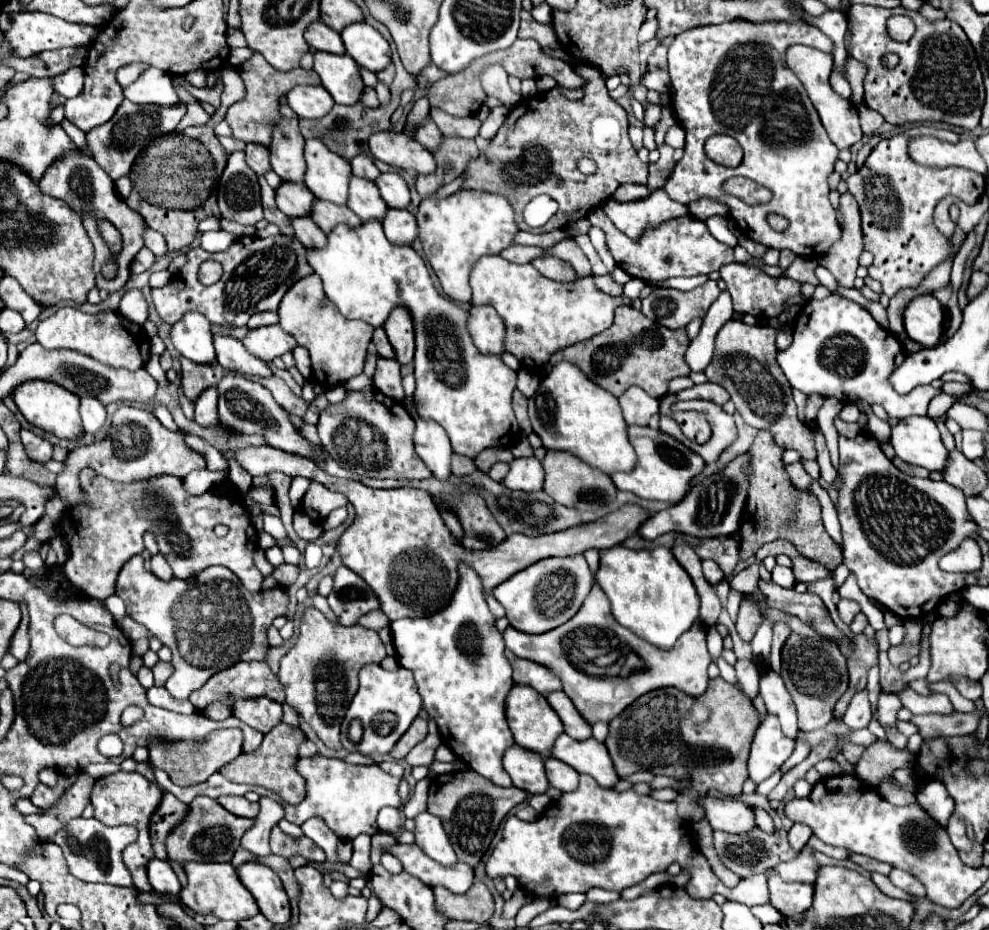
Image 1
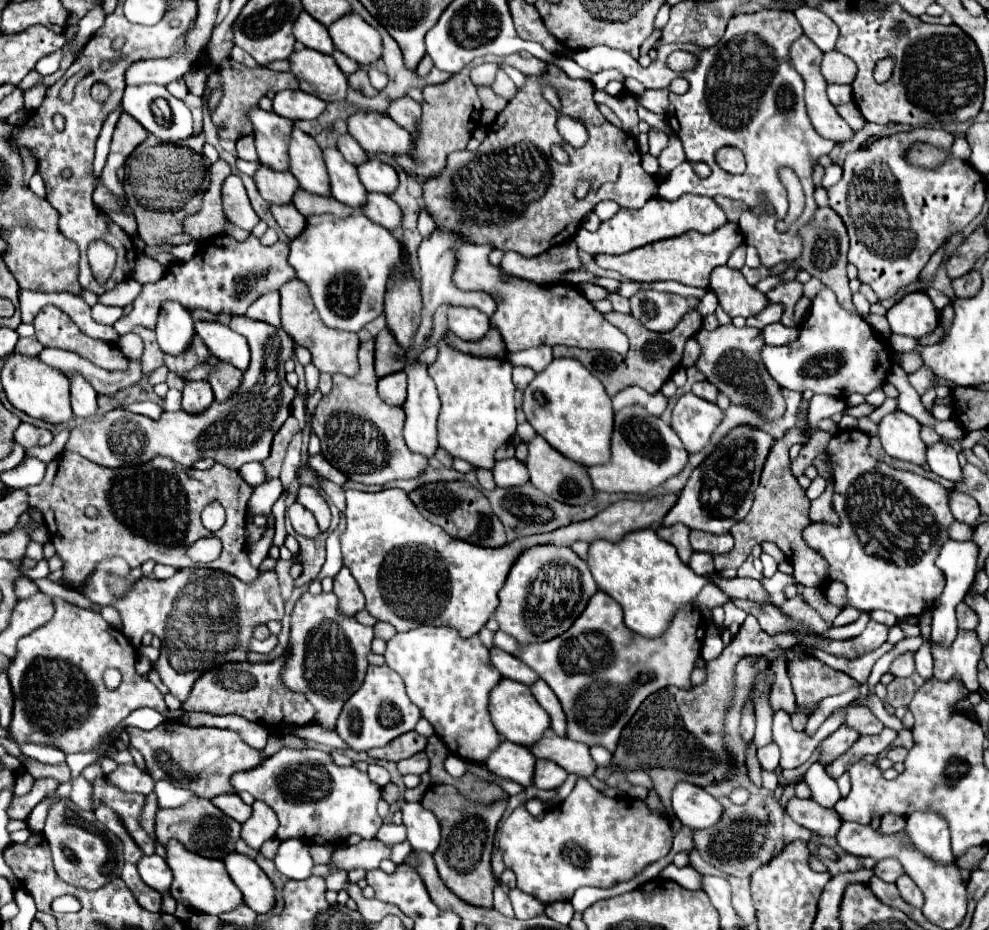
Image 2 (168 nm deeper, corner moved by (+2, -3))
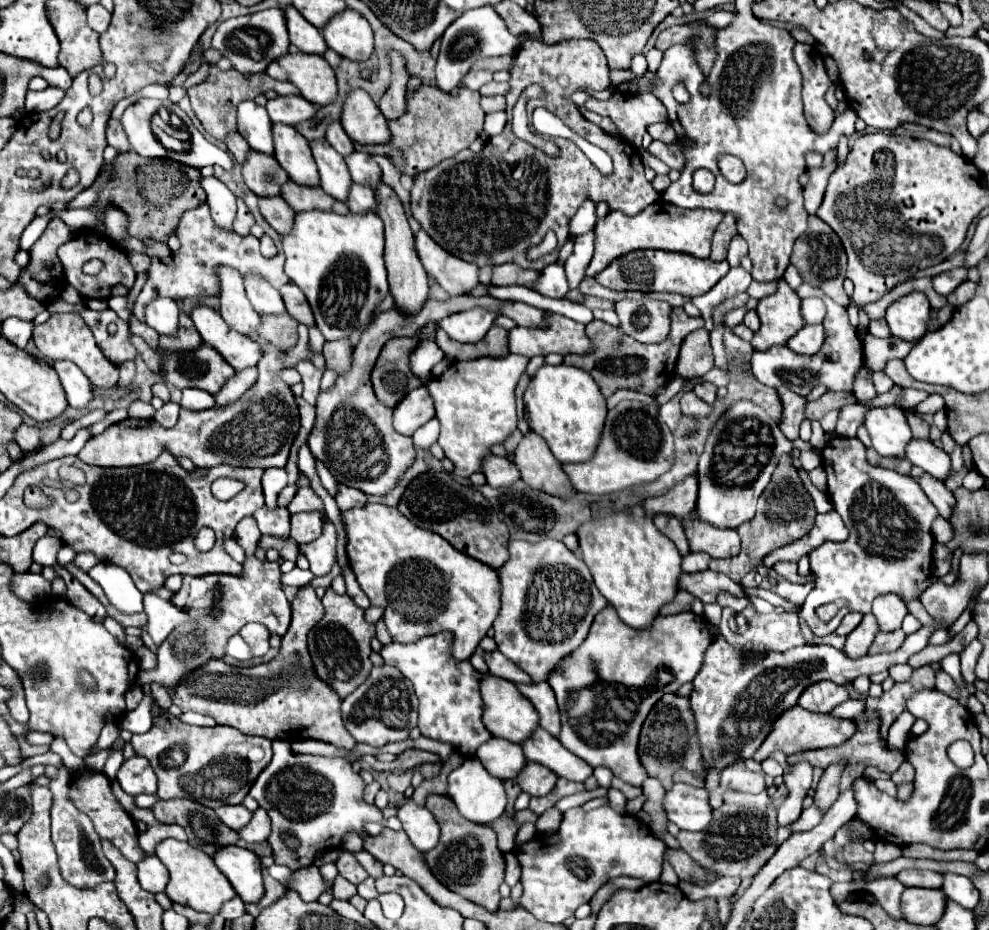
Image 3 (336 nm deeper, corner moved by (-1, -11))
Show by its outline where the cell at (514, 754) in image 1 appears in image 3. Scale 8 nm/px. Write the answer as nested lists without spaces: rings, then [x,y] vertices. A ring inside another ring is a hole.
[[[490,738],[476,750],[476,758],[480,758],[482,766],[496,778],[510,780],[516,778],[516,774],[526,764],[526,758],[522,756],[520,744],[506,742],[502,738]]]

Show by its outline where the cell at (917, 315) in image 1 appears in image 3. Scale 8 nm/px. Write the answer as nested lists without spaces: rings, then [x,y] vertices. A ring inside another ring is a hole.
[[[910,292],[908,296],[898,298],[886,310],[886,322],[892,330],[892,336],[902,340],[916,340],[928,332],[930,304],[922,292]]]

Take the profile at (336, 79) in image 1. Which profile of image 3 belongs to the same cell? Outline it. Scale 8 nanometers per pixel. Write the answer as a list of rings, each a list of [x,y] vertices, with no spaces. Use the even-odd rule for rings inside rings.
[[[284,54],[266,68],[266,74],[294,84],[308,102],[318,106],[330,104],[338,92],[334,70],[318,54]]]

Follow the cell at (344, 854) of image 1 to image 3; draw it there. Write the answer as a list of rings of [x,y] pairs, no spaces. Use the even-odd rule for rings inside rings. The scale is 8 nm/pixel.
[[[336,876],[336,880],[334,880],[334,888],[332,888],[332,894],[334,894],[334,898],[346,900],[346,898],[352,898],[352,896],[357,894],[357,887],[354,886],[352,882],[344,880],[342,876]]]

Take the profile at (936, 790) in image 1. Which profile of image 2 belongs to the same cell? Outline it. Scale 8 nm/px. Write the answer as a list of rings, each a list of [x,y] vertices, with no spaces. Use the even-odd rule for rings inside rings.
[[[935,810],[913,812],[907,818],[905,832],[909,834],[909,840],[915,844],[915,848],[919,848],[923,854],[939,860],[941,864],[955,862],[955,858],[951,856],[947,820]]]

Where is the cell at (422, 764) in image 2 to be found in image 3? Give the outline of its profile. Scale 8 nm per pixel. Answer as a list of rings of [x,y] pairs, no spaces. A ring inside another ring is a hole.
[[[406,770],[402,774],[388,774],[388,784],[394,792],[400,792],[404,794],[404,790],[410,786],[410,778],[412,778],[412,772],[414,770]]]

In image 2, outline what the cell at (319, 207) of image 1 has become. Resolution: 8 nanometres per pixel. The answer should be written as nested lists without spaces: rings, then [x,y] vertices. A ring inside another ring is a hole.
[[[301,188],[295,192],[293,204],[305,218],[313,216],[313,214],[333,214],[333,216],[339,216],[339,218],[347,218],[355,212],[353,208],[347,208],[345,204],[339,204],[331,196],[315,196],[311,192],[303,192]]]

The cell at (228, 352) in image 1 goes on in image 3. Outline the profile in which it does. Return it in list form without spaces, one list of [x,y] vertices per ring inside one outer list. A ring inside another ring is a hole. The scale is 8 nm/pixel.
[[[196,306],[190,312],[192,322],[196,324],[202,340],[216,348],[224,360],[234,368],[250,368],[256,366],[262,358],[262,346],[254,342],[252,338],[234,332],[220,316],[218,310],[208,308],[208,306]]]

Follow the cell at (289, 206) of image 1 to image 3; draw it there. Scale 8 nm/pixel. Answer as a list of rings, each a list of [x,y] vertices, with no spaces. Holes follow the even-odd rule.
[[[256,150],[248,152],[246,162],[242,164],[242,176],[256,196],[278,196],[282,180],[288,180],[288,174],[280,168],[274,156]]]

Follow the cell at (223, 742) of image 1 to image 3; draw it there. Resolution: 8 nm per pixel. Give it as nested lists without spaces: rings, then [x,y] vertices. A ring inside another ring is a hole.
[[[164,708],[154,716],[152,728],[146,734],[134,734],[130,742],[136,754],[150,760],[158,776],[156,794],[160,798],[188,798],[208,808],[242,804],[250,786],[272,758],[272,742],[268,738],[252,738],[230,726],[190,726]]]

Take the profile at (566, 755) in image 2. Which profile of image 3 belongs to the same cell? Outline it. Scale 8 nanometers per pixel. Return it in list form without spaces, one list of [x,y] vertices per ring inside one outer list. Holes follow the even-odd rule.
[[[540,726],[520,746],[524,750],[526,760],[550,768],[560,778],[584,782],[588,776],[592,776],[592,768],[584,760],[578,760],[578,756],[562,748],[560,740],[550,736],[550,732]]]

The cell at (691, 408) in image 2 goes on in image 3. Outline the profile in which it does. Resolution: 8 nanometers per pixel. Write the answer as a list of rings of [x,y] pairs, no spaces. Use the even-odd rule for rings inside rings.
[[[686,390],[682,396],[680,396],[680,408],[684,414],[690,414],[690,416],[708,416],[712,412],[710,404],[706,404],[704,400],[700,400],[692,390]]]

